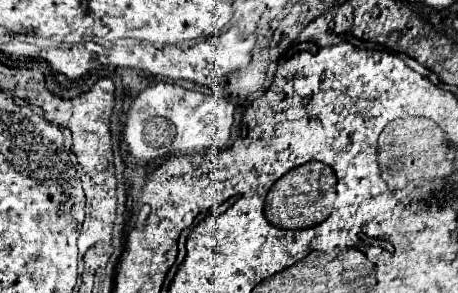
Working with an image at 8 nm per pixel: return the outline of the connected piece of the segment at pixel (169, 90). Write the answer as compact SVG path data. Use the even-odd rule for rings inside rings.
M156 83L146 87L132 103L128 111L128 119L124 125L124 141L136 159L156 159L162 155L178 155L178 153L192 153L196 149L208 147L224 147L230 139L230 127L234 123L234 105L218 95L204 95L198 91L188 91L180 85L172 83Z

